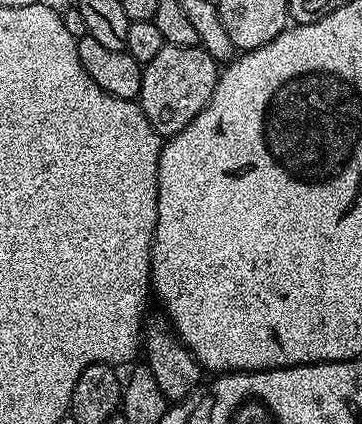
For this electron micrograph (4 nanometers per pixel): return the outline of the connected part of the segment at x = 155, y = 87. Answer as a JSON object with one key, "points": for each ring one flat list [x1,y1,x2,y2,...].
{"points":[[163,46,161,53,143,68,141,93,137,100,152,129,160,137,170,137,185,129,185,125,189,125,189,121,193,121,213,97,220,70,220,64,200,46]]}

